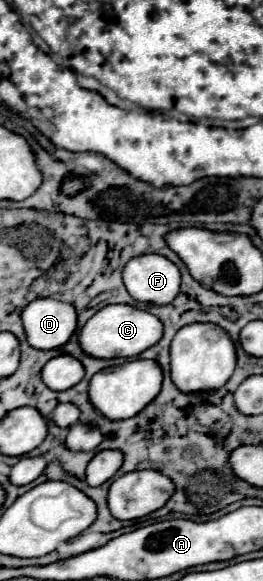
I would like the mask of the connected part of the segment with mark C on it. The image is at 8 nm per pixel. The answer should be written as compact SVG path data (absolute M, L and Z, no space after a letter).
M106 305L78 333L80 349L94 359L114 359L114 357L136 357L148 347L162 339L162 323L148 311L134 309L130 305Z

